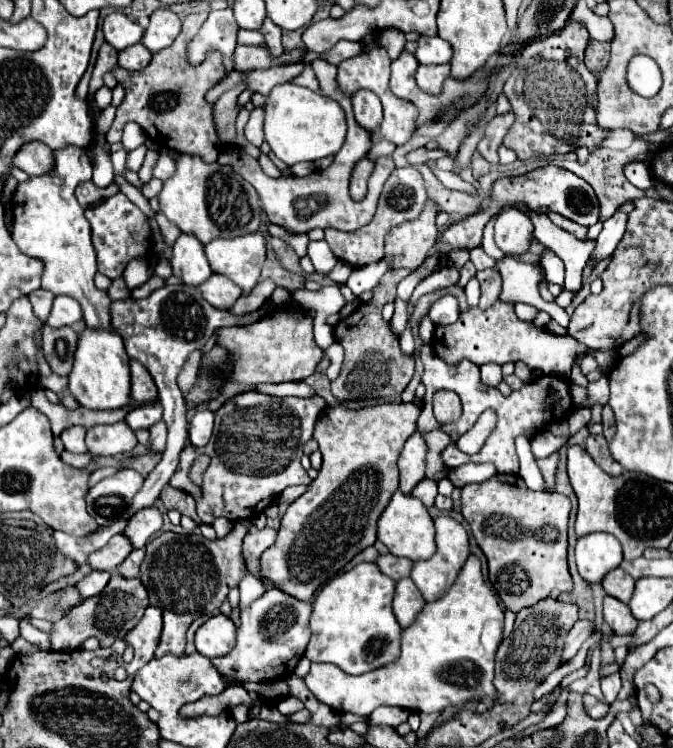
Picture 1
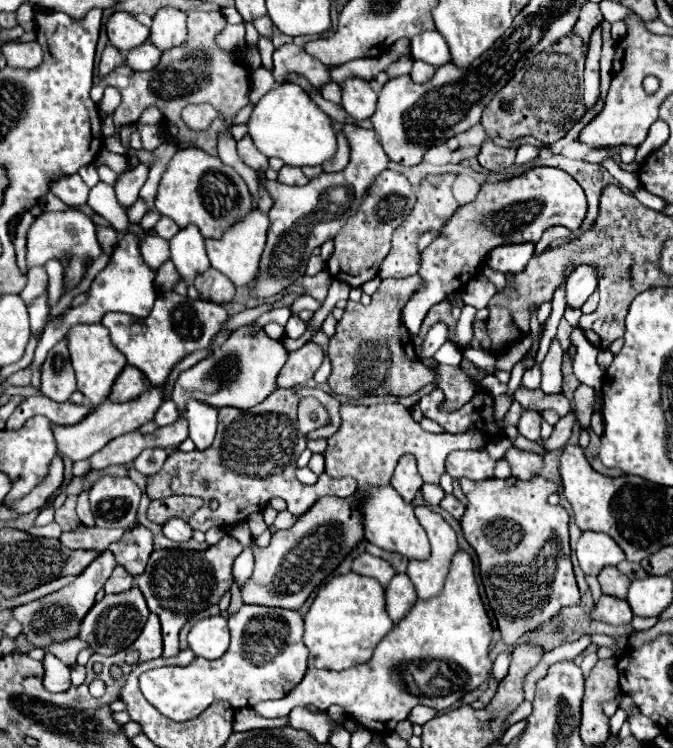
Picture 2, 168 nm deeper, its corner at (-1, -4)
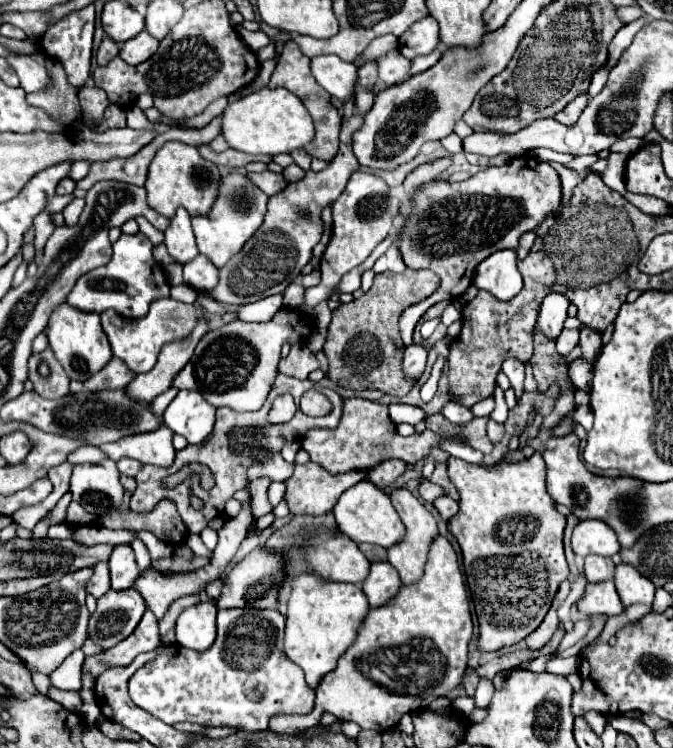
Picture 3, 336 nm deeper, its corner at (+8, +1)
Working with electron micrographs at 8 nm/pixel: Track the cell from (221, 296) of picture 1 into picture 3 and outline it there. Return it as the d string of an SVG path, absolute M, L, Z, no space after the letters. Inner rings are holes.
M199 254L193 260L183 264L183 282L193 286L199 292L209 290L211 286L215 286L217 280L219 280L219 270L203 254Z

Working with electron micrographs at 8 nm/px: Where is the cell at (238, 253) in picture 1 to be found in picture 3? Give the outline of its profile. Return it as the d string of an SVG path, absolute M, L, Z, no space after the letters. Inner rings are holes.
M231 170L221 176L217 198L211 210L205 216L193 216L193 232L197 238L197 248L205 254L217 268L223 268L231 256L235 256L243 244L255 234L255 230L263 224L263 216L267 212L269 196L259 190L247 176L247 172Z

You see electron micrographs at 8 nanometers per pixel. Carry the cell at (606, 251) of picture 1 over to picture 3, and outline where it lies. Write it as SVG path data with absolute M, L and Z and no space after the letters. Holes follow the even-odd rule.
M557 292L547 294L543 304L541 304L541 310L539 310L537 330L543 336L547 336L549 340L557 340L559 334L563 332L567 308L569 308L569 300L563 298L563 294L557 294Z

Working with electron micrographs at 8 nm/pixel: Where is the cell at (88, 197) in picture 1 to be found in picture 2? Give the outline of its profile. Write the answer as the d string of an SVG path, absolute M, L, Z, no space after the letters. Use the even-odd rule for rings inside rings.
M74 173L74 175L62 175L60 179L52 181L50 191L52 191L58 199L62 199L66 205L70 205L70 207L80 207L80 205L86 205L90 187L80 179L78 173Z

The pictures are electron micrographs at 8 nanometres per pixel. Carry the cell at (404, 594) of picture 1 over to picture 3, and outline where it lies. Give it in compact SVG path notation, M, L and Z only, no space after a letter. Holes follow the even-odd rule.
M371 562L369 576L363 582L363 592L369 600L369 606L383 606L383 602L389 602L399 592L401 580L397 576L397 570L387 562Z

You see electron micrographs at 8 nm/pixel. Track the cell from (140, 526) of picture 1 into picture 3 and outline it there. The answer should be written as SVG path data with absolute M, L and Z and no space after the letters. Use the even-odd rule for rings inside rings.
M115 546L109 558L109 572L113 590L127 590L135 584L135 580L139 578L139 568L131 546Z

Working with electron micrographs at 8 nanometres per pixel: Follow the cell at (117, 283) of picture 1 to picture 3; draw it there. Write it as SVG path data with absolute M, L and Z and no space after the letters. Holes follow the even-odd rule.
M141 232L135 236L121 234L121 238L113 244L113 258L109 264L83 274L69 292L67 302L83 312L101 314L111 308L125 318L143 318L147 316L151 302L169 296L169 286L171 284L163 266L153 260L153 244L149 238Z

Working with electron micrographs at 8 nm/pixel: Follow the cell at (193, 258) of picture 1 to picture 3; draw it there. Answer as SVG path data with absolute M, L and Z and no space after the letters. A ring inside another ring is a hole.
M177 208L165 230L165 246L177 262L189 262L199 254L195 236L191 230L191 216L185 208Z

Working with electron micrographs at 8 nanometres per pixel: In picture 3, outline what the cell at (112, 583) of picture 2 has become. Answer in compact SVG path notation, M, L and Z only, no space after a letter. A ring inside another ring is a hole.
M99 564L99 566L95 566L93 576L87 584L87 592L95 598L101 598L109 590L111 590L111 584L109 584L109 574L107 574L107 564Z

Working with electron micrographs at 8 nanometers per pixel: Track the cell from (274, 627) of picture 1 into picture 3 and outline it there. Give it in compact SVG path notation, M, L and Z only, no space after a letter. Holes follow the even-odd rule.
M219 610L213 646L203 652L179 644L165 646L161 654L137 670L129 680L131 700L165 724L195 722L201 726L227 726L233 728L233 732L263 732L269 728L269 718L277 714L309 714L315 706L315 692L305 686L303 670L283 654L283 630L285 616L277 610Z

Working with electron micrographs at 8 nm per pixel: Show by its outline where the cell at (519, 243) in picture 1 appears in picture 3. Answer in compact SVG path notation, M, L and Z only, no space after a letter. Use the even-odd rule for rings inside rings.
M499 250L475 270L473 286L489 292L497 300L511 300L521 290L521 274L517 270L515 250Z

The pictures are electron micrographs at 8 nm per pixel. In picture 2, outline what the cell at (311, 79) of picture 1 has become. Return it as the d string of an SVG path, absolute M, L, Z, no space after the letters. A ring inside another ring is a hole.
M328 81L328 83L324 83L322 87L320 87L320 93L322 93L322 97L324 99L328 99L328 101L332 101L332 103L340 103L340 85L338 83L334 83L334 81Z

